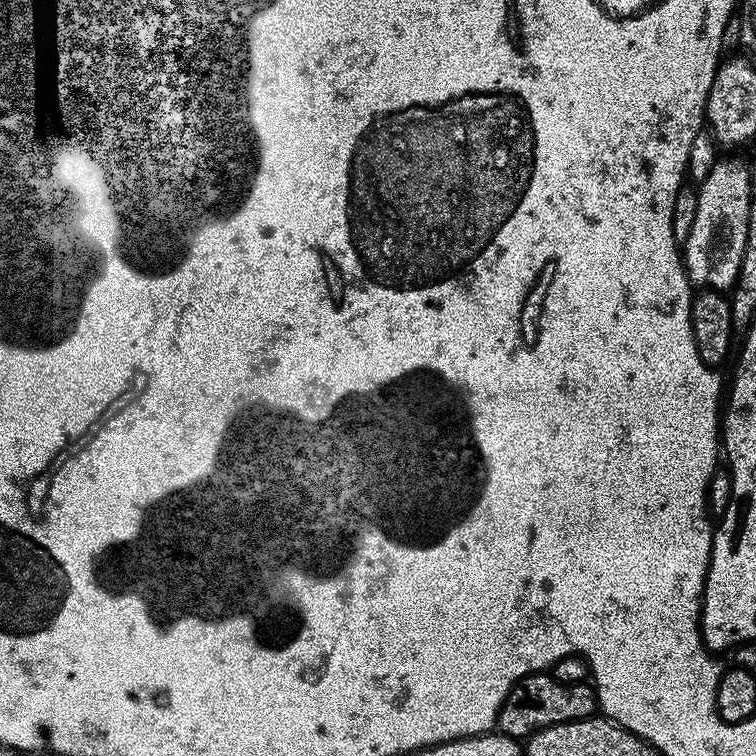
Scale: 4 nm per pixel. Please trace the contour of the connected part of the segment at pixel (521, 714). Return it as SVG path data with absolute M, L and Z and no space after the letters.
M533 674L525 676L510 690L510 694L504 700L504 705L500 707L498 717L498 728L505 736L513 738L527 738L541 728L548 728L551 724L565 724L567 720L582 720L589 715L588 712L594 708L594 692L591 687L587 688L587 683L559 684L548 674Z

